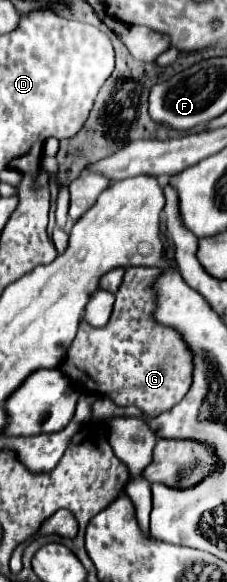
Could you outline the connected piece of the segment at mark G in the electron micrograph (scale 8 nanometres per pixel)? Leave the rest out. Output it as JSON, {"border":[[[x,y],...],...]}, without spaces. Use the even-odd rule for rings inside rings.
{"border":[[[127,268],[127,270],[125,270],[125,276],[123,276],[123,282],[121,282],[119,290],[117,290],[117,294],[115,294],[115,306],[113,306],[113,314],[111,314],[109,324],[107,324],[105,328],[93,328],[93,326],[89,326],[87,322],[81,322],[81,324],[79,324],[79,332],[77,332],[77,336],[75,336],[71,348],[69,348],[69,354],[67,354],[66,360],[63,362],[63,366],[59,366],[59,370],[70,379],[72,387],[77,387],[78,383],[80,387],[81,383],[82,392],[83,383],[84,392],[93,391],[93,393],[97,392],[97,394],[100,395],[111,396],[117,406],[137,406],[137,408],[141,408],[141,410],[143,410],[145,414],[149,414],[149,416],[157,416],[157,414],[161,414],[161,412],[167,412],[167,410],[171,410],[175,404],[179,404],[179,402],[185,398],[185,394],[189,392],[191,382],[193,382],[191,350],[189,350],[187,342],[183,340],[183,336],[181,336],[177,330],[169,328],[169,326],[163,326],[163,324],[159,324],[159,322],[153,318],[153,312],[155,312],[155,306],[157,306],[157,298],[155,298],[153,284],[155,284],[155,278],[159,278],[159,276],[161,276],[161,270],[151,270],[151,268]]]}

